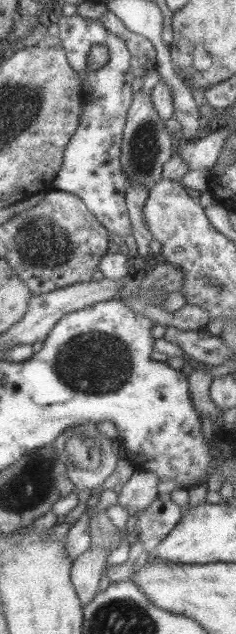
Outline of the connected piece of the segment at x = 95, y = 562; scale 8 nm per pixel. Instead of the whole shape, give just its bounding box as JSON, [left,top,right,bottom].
[69,546,108,607]

